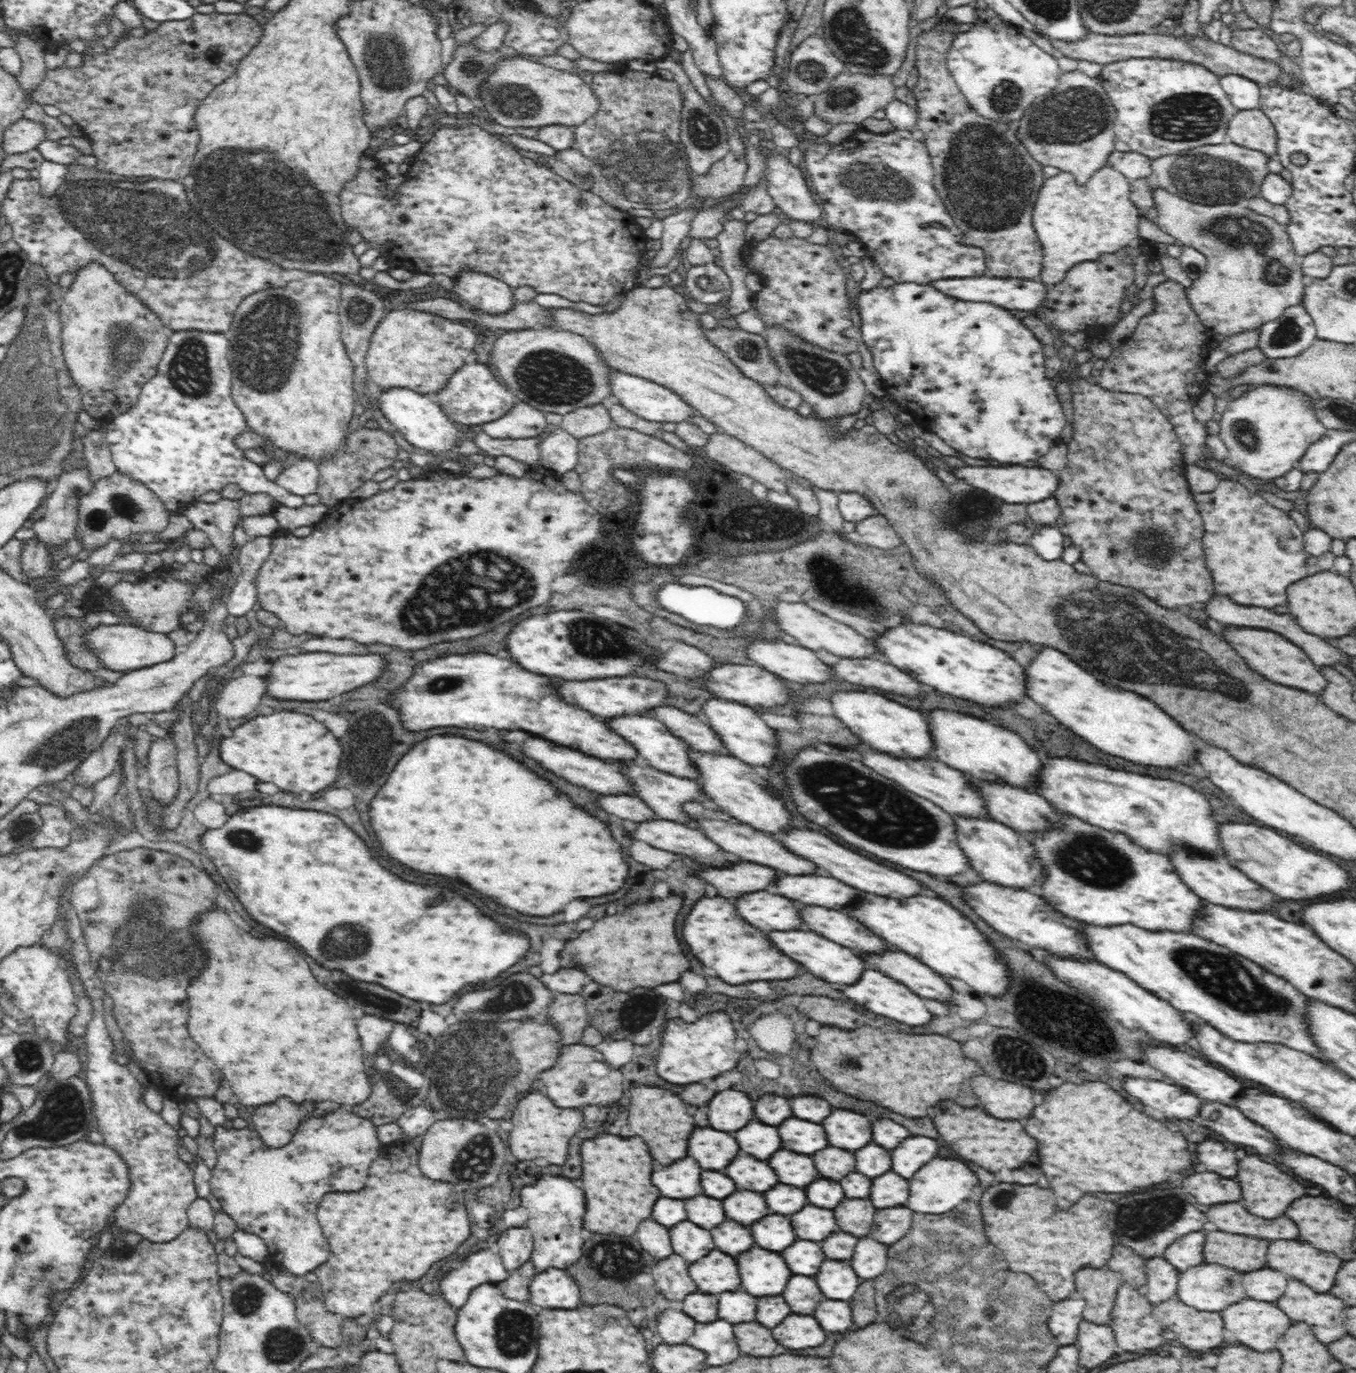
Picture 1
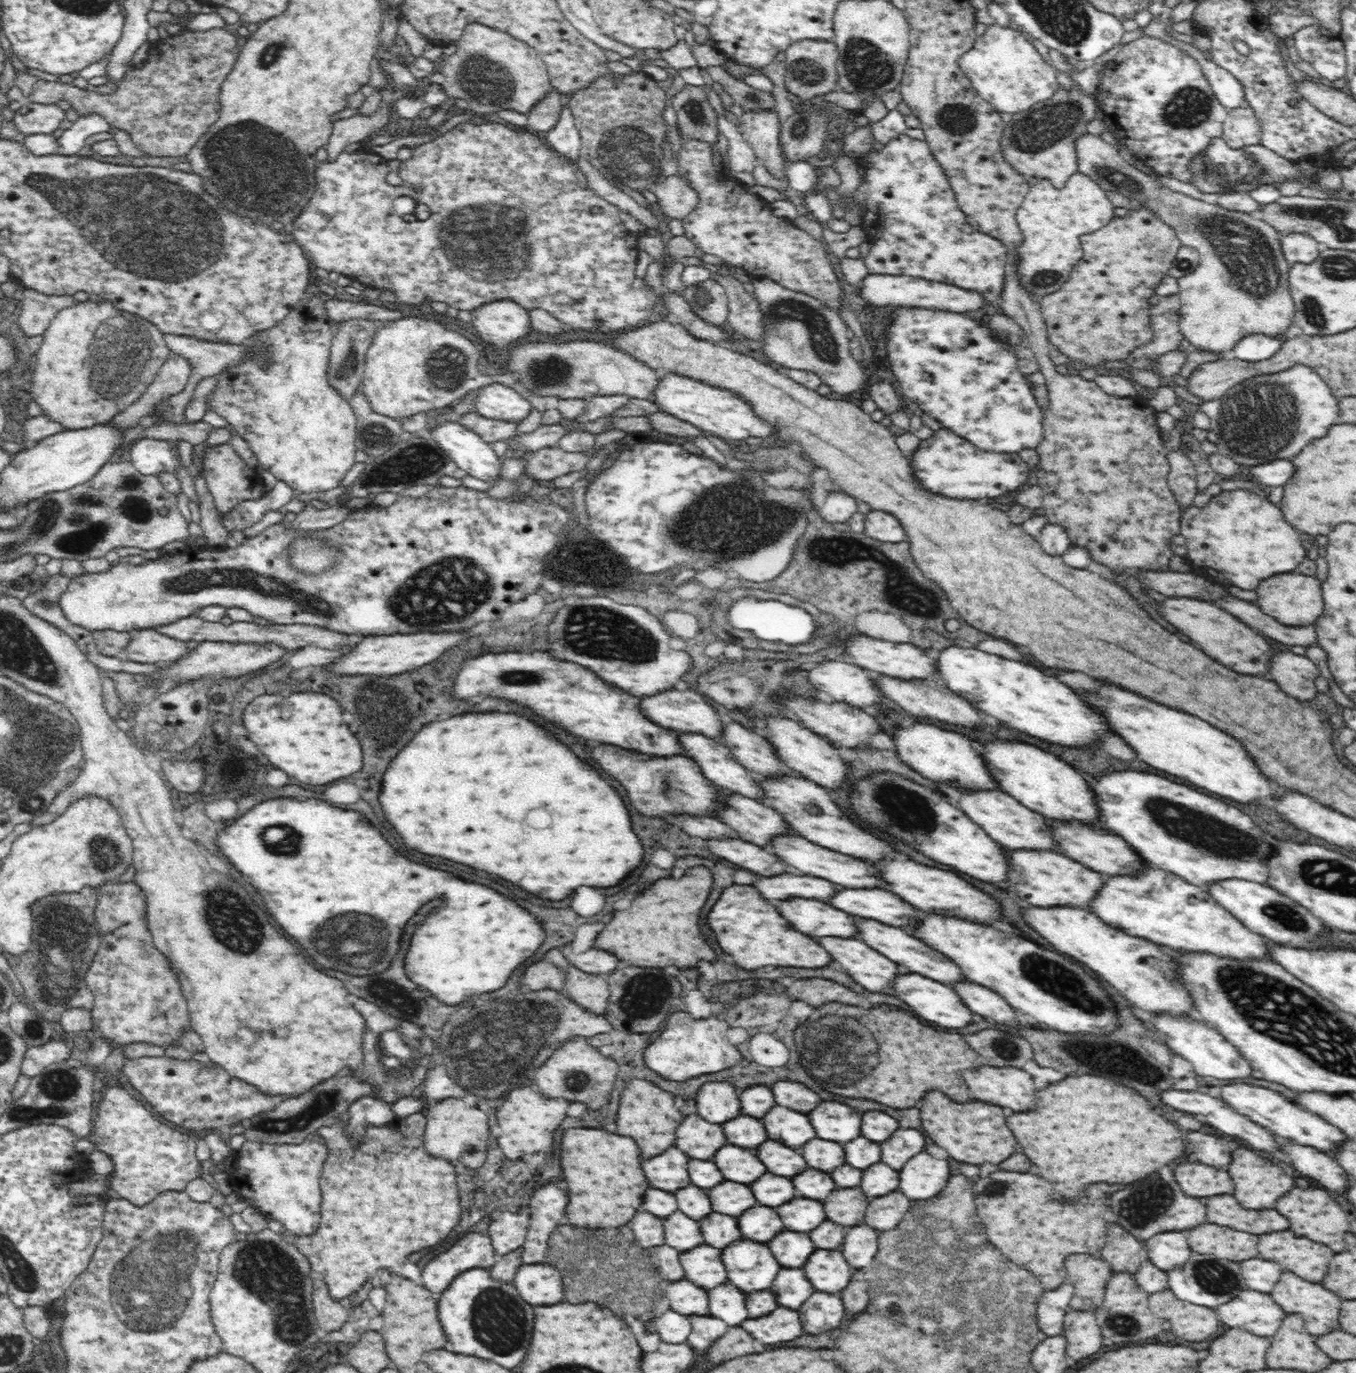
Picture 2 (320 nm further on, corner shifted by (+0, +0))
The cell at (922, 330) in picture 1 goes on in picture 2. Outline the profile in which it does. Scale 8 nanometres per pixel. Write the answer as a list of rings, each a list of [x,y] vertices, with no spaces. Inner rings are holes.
[[[900,307],[886,338],[888,358],[892,362],[894,376],[900,380],[902,395],[916,402],[928,416],[939,420],[944,428],[974,444],[980,451],[1016,454],[1024,448],[1038,448],[1044,431],[1044,412],[1032,395],[1033,388],[1018,371],[1013,349],[988,327],[976,324],[964,314],[941,309]]]

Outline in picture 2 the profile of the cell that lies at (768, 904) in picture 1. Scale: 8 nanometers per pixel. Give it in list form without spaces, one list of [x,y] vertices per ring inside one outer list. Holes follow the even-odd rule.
[[[784,900],[778,904],[780,914],[806,936],[850,936],[854,938],[854,918],[838,912],[834,906],[818,900]]]

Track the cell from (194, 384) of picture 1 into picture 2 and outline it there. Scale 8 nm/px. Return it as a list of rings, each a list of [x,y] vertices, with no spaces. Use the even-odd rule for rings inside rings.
[[[138,439],[130,450],[130,462],[145,475],[176,472],[178,466],[178,458],[170,452],[168,442],[160,439]]]

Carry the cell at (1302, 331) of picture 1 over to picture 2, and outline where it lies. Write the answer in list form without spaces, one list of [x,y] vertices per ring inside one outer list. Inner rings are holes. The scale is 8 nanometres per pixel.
[[[1253,334],[1239,340],[1230,356],[1246,362],[1264,361],[1276,354],[1283,341],[1264,334]]]

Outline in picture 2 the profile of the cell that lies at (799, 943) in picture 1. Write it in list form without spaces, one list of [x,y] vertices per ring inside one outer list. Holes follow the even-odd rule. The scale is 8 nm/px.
[[[820,938],[818,940],[836,962],[840,962],[860,986],[870,992],[882,992],[894,984],[898,966],[890,964],[886,956],[878,956],[872,948],[866,948],[862,940],[854,938]]]

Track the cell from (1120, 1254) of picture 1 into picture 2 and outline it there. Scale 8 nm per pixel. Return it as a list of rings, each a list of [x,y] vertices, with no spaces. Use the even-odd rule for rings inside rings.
[[[1108,1224],[1106,1244],[1098,1253],[1115,1270],[1126,1270],[1130,1274],[1137,1271],[1142,1260],[1147,1260],[1145,1242],[1118,1224]]]

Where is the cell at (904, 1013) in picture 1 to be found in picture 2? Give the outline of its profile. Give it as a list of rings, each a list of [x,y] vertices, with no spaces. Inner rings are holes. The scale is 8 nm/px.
[[[918,974],[900,976],[894,984],[894,996],[900,998],[904,1004],[908,1004],[922,1020],[934,1022],[936,1026],[962,1028],[962,1026],[972,1024],[972,1012],[962,1004],[962,1000],[958,1000],[958,994],[950,986],[940,984],[936,980],[928,980],[928,978],[918,976]]]

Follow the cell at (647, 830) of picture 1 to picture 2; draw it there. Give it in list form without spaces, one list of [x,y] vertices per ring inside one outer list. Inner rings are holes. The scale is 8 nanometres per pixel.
[[[741,839],[710,840],[709,847],[716,856],[760,876],[778,876],[778,872],[786,872],[786,868],[782,868],[782,864],[774,860],[774,854],[752,842]]]

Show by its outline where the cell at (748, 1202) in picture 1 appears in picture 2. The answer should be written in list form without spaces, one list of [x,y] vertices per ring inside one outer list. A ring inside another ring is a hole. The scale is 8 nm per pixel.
[[[720,1182],[718,1186],[710,1188],[710,1202],[712,1210],[720,1214],[730,1214],[730,1216],[740,1216],[744,1210],[752,1208],[756,1204],[752,1190],[744,1184],[734,1184],[734,1182]]]

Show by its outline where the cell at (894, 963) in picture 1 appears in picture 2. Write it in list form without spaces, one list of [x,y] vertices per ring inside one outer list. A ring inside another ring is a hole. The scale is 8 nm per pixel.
[[[968,981],[954,984],[954,990],[962,998],[962,1002],[976,1014],[982,1014],[986,1018],[996,1020],[998,1024],[1008,1024],[1014,1028],[1022,1029],[1016,1020],[1014,1008],[1007,1003],[1007,1000],[989,988],[982,988],[978,984]]]

